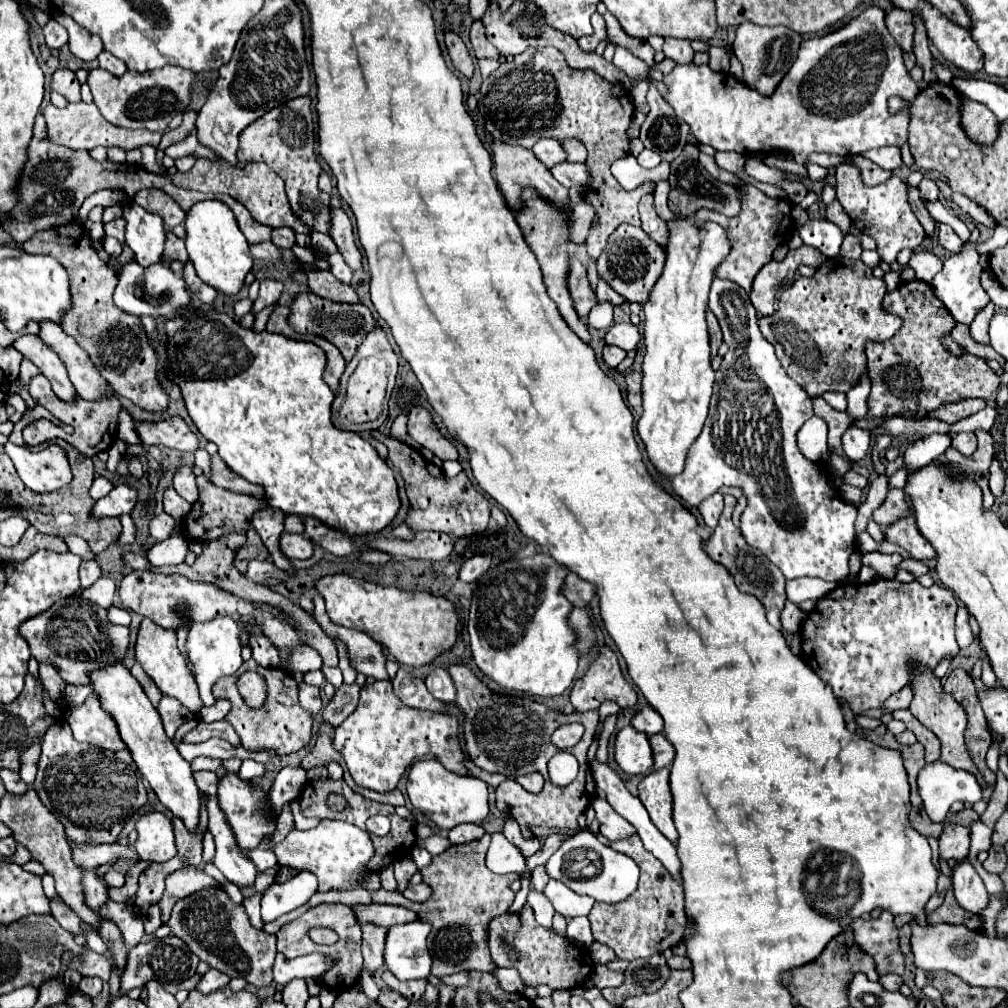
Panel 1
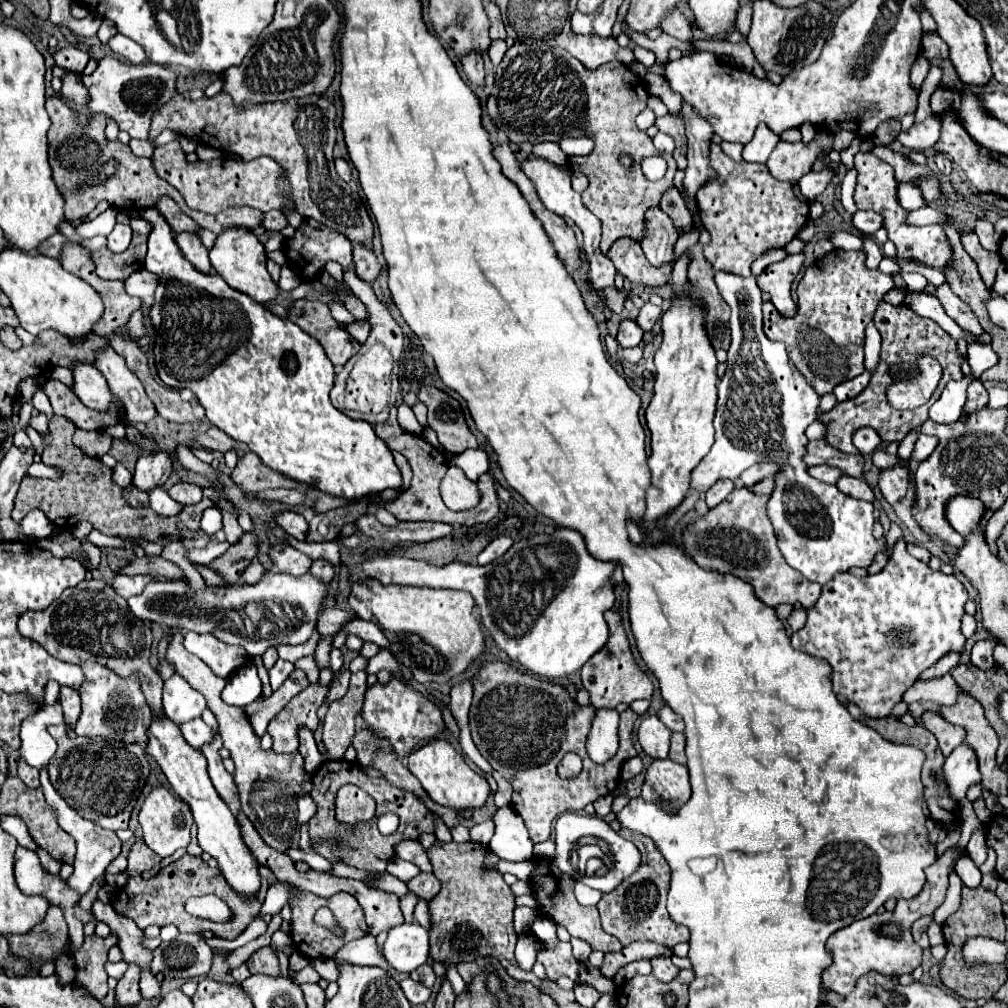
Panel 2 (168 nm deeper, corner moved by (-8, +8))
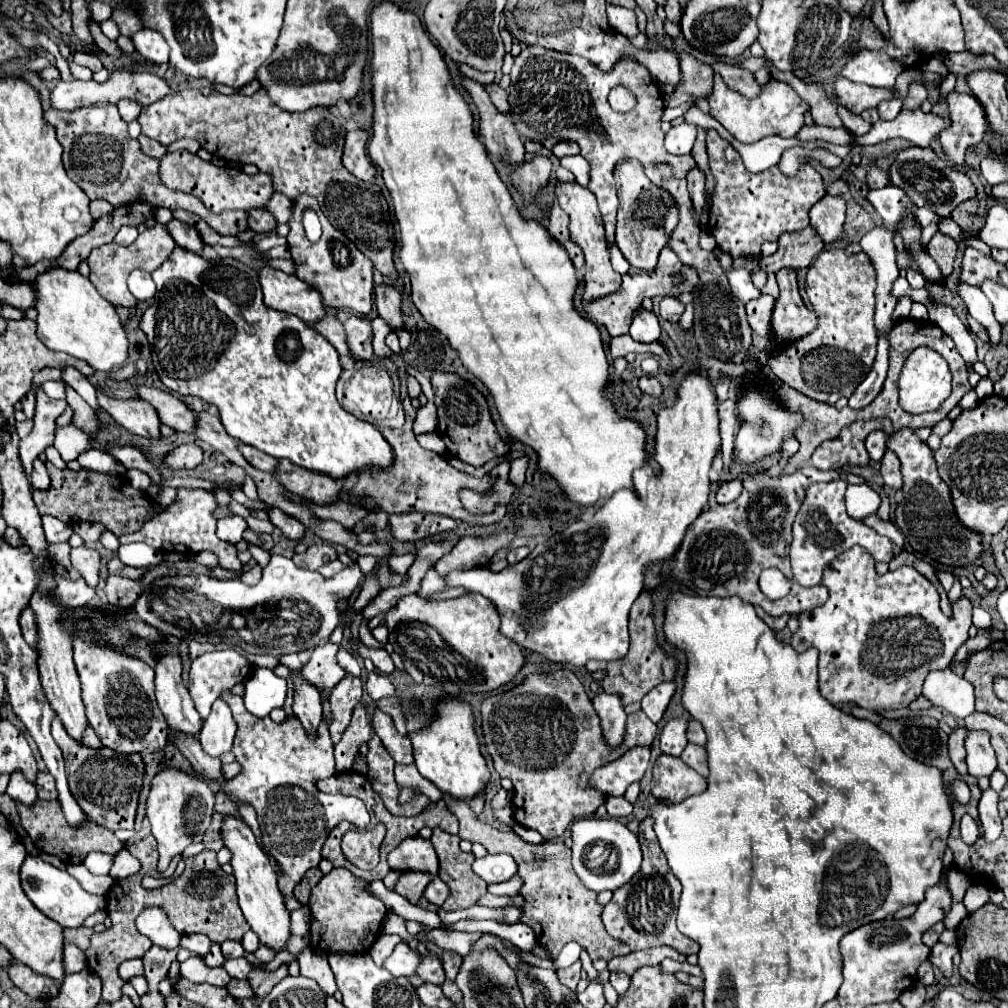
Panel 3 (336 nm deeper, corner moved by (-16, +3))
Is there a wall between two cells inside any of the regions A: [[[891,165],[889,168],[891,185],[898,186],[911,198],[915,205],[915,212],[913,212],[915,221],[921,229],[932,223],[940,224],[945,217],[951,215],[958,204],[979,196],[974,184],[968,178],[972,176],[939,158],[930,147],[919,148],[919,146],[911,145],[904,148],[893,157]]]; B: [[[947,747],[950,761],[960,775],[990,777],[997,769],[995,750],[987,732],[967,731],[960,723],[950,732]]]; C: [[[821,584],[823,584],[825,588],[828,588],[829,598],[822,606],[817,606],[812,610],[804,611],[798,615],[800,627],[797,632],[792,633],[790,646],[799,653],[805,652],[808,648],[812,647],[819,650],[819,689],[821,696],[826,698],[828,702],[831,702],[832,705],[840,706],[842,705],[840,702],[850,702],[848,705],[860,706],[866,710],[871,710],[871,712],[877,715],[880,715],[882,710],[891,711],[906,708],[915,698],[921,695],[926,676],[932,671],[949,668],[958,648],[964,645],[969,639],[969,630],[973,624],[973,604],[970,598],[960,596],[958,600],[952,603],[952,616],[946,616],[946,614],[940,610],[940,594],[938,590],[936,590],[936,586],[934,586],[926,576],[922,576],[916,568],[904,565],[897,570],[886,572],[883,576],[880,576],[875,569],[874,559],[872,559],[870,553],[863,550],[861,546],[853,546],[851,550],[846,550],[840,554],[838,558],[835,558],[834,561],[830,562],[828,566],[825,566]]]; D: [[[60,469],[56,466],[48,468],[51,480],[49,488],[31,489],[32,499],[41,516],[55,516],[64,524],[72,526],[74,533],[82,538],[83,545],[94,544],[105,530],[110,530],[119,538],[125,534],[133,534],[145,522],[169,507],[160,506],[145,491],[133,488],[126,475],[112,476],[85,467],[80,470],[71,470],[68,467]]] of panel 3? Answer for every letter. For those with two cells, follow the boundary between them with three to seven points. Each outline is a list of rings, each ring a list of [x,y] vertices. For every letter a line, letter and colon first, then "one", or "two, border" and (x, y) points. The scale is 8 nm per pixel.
A: two, border (915, 207), (925, 206), (944, 217)
B: two, border (969, 731), (964, 737), (964, 748), (966, 751), (964, 760), (967, 773)
C: one
D: two, border (72, 526), (82, 521), (89, 521), (101, 523), (107, 529)

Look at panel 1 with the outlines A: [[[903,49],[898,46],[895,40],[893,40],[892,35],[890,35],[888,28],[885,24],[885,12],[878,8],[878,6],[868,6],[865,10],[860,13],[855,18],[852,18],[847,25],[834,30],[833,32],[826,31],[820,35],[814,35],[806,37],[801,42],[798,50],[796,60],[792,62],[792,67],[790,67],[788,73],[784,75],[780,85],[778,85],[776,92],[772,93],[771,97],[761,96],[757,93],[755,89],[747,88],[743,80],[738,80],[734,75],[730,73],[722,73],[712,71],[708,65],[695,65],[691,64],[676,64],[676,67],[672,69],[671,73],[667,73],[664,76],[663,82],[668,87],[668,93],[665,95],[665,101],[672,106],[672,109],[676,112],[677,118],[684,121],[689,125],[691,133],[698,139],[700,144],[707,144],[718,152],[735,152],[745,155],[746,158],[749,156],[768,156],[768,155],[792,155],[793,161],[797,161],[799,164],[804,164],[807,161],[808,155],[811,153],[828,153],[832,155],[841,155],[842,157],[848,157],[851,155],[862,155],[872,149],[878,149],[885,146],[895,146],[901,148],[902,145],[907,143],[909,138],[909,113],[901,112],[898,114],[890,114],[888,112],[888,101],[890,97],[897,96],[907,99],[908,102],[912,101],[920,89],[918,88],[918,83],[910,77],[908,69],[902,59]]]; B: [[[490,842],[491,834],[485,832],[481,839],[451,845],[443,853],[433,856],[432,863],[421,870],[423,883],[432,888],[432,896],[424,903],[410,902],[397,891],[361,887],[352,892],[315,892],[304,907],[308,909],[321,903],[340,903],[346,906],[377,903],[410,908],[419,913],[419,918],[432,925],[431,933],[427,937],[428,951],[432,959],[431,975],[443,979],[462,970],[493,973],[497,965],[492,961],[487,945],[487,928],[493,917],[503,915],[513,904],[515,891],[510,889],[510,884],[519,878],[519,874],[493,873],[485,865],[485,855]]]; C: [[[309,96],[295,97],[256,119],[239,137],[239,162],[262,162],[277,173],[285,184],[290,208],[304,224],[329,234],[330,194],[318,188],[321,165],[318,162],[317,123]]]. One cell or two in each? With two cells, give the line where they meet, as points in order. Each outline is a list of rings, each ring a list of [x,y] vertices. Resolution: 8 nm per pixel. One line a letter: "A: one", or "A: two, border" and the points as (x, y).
A: one
B: one
C: one

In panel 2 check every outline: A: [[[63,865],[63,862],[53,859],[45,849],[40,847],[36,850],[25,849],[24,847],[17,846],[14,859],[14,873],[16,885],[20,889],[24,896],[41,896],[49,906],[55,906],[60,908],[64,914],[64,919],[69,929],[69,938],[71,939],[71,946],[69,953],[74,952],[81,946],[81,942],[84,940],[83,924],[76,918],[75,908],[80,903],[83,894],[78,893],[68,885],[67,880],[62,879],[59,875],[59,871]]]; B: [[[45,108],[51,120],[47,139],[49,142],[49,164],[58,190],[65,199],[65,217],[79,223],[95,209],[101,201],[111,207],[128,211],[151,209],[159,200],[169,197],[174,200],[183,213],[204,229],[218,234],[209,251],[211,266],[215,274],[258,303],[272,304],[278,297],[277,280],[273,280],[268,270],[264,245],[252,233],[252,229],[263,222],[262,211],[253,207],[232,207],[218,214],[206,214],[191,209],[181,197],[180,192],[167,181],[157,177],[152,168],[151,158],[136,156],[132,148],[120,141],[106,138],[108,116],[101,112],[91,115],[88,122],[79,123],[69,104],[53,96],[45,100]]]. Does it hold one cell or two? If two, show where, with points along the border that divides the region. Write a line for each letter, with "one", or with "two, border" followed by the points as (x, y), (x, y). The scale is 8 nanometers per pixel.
A: two, border (35, 851), (41, 865), (49, 872), (58, 874)
B: two, border (251, 230), (244, 227), (229, 227), (218, 234)

